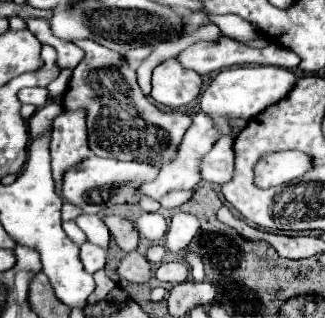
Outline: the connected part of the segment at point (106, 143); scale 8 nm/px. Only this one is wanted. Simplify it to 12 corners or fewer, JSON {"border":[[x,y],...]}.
{"border":[[96,42],[64,108],[88,108],[94,154],[170,162],[192,124],[142,94],[136,70]]}

